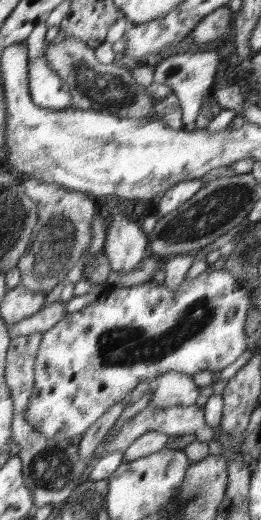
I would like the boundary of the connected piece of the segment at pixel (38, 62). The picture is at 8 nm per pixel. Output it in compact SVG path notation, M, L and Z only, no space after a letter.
M31 52L28 56L30 94L39 107L63 110L72 106L67 84L45 62L42 52Z

